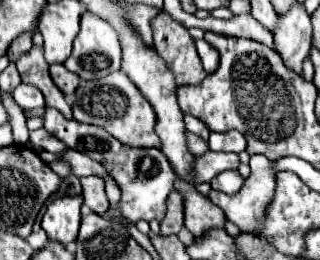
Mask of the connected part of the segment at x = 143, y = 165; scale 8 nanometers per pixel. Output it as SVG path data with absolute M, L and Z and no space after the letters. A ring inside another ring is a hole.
M46 108L46 112L42 114L42 120L44 120L44 128L52 136L62 140L68 148L88 154L92 160L98 160L108 170L108 174L116 180L116 184L122 192L122 198L116 208L108 208L110 220L114 220L126 228L128 224L136 224L138 220L146 220L146 222L158 220L160 222L164 218L166 198L168 198L170 190L174 188L176 174L172 172L162 150L122 146L106 130L102 130L98 126L90 126L90 124L80 124L76 120L66 120L54 108Z

